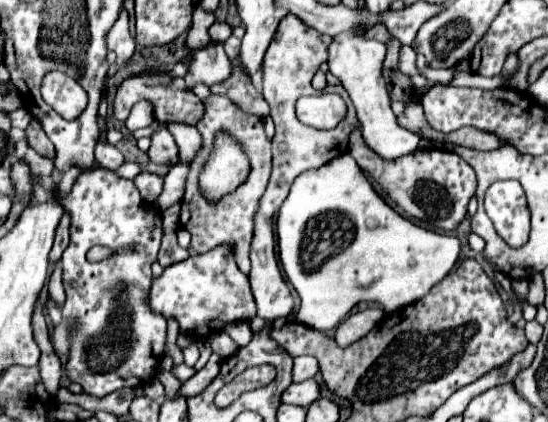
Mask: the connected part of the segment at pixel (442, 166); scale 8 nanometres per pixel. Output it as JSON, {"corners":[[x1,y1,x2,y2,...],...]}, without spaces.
{"corners":[[357,126,349,134,349,154,355,158,359,168,369,174,405,214,417,220,425,220,441,230,455,230,467,214,469,200,475,196,475,170,457,154,439,148,419,148,397,158,395,162,385,162,365,146]]}

